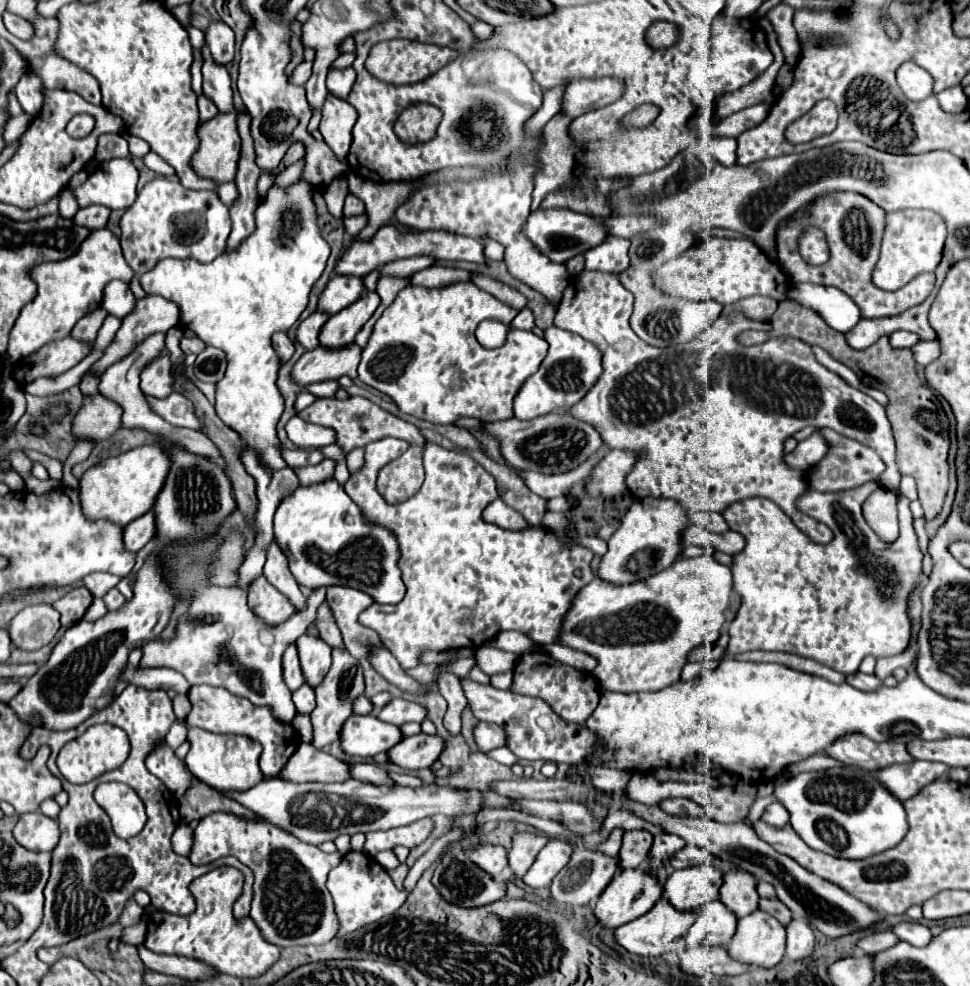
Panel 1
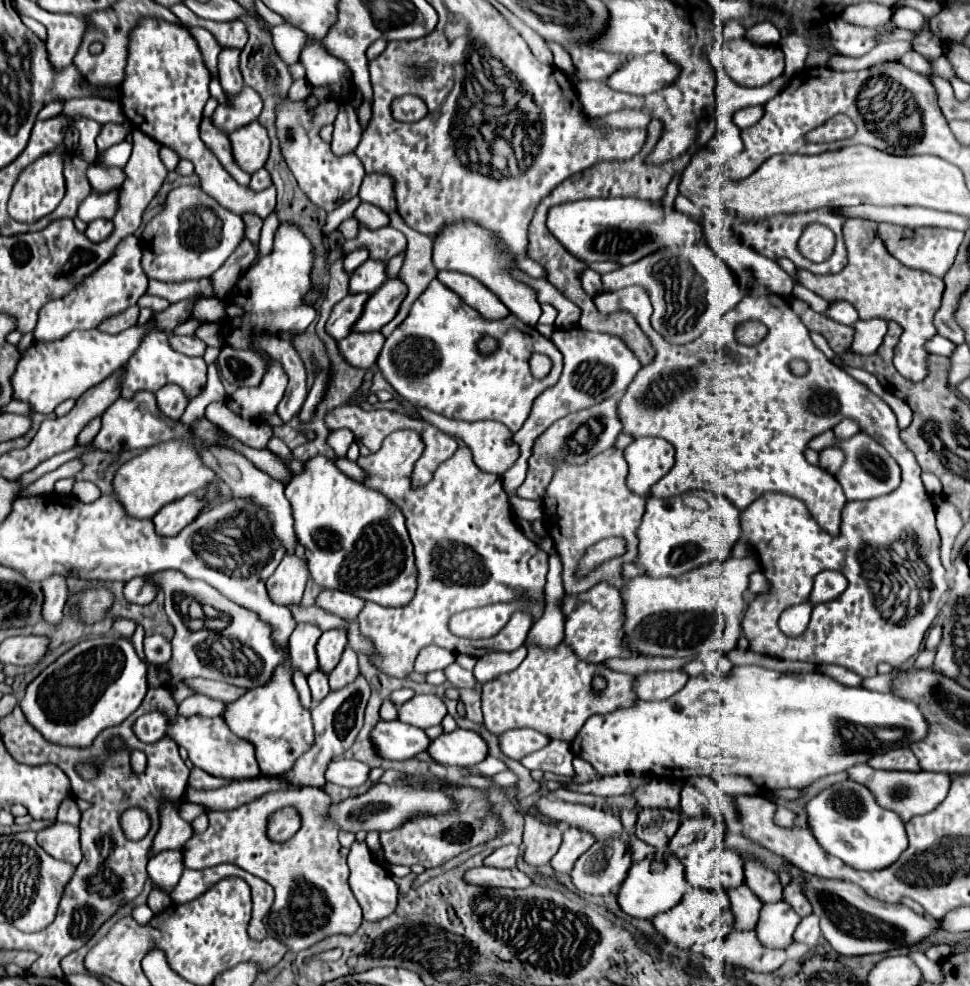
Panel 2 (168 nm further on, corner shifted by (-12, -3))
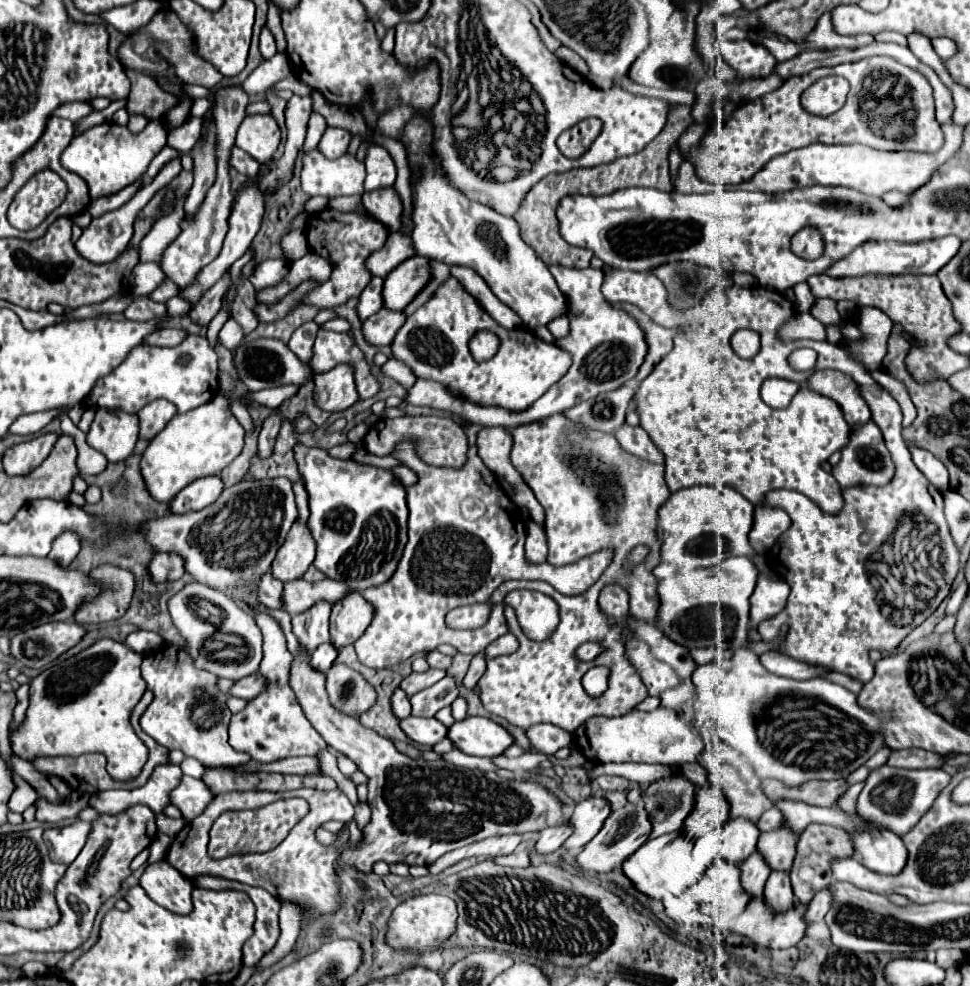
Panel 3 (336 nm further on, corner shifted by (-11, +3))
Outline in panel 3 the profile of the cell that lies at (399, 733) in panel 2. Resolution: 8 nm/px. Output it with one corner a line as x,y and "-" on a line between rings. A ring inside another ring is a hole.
415,716
401,720
401,728
413,742
417,742
419,746
429,746
429,748
441,742
449,730
437,718
415,718

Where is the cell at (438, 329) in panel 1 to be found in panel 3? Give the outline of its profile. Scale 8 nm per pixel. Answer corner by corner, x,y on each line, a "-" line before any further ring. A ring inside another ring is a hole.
453,276
439,286
427,304
407,318
399,328
391,350
393,358
405,362
415,376
441,382
471,402
501,406
515,412
529,408
549,390
549,386
559,382
571,366
571,354
563,352
559,346
539,340
525,328
519,332
519,328
505,330
499,326
-
481,330
493,332
499,338
497,354
485,362
477,362
469,350
469,340

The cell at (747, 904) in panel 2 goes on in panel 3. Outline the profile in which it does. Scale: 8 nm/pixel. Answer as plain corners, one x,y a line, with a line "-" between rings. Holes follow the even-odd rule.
753,852
745,862
739,864
739,868
741,868
743,888
749,892
751,898
763,895
765,882
769,878
769,866
761,858
761,854

